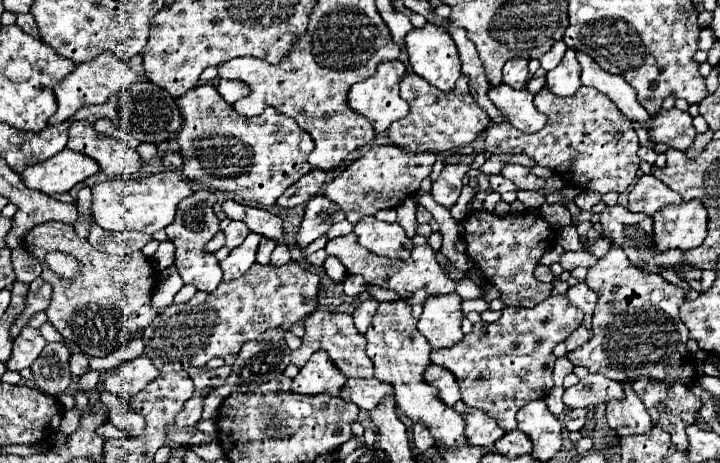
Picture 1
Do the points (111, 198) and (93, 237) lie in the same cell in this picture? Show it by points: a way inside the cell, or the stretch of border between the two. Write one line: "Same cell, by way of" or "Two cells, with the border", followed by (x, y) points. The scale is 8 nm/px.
Two cells, with the border (90, 217), (94, 217), (96, 224), (104, 230), (112, 232), (142, 231), (152, 235)

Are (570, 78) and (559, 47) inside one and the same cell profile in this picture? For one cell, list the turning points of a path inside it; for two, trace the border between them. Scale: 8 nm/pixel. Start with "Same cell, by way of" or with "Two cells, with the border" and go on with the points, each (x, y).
Two cells, with the border (544, 73), (551, 72), (560, 64), (564, 59), (567, 49)

